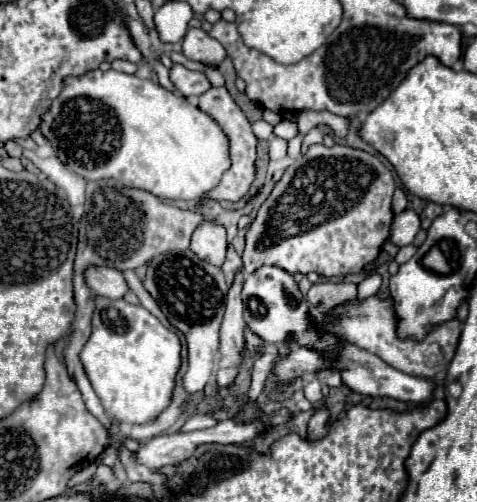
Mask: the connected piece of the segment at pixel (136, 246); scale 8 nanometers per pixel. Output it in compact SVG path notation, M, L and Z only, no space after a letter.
M100 179L100 181L90 181L86 185L86 213L82 217L80 225L80 235L78 235L78 253L76 253L76 263L74 263L74 299L76 299L76 319L72 325L72 335L68 339L68 349L64 351L66 357L66 367L72 379L76 381L84 403L88 411L98 417L102 425L108 425L112 419L104 413L100 399L96 397L90 379L84 371L84 365L80 361L80 351L90 339L92 333L92 315L96 309L94 295L86 287L84 271L92 265L100 267L114 267L118 271L126 269L136 269L156 255L172 249L186 249L190 243L192 231L200 225L202 217L194 211L186 211L180 207L174 207L166 203L164 199L144 191L144 189L134 189L126 187L116 179Z

